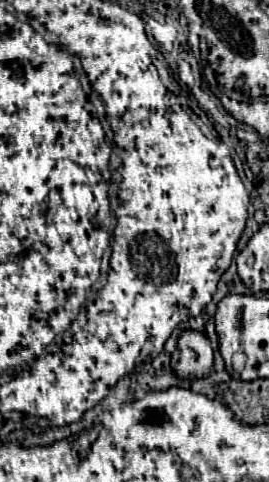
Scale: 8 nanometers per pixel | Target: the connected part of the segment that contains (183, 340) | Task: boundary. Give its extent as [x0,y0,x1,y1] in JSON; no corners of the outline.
[171,331,213,379]

